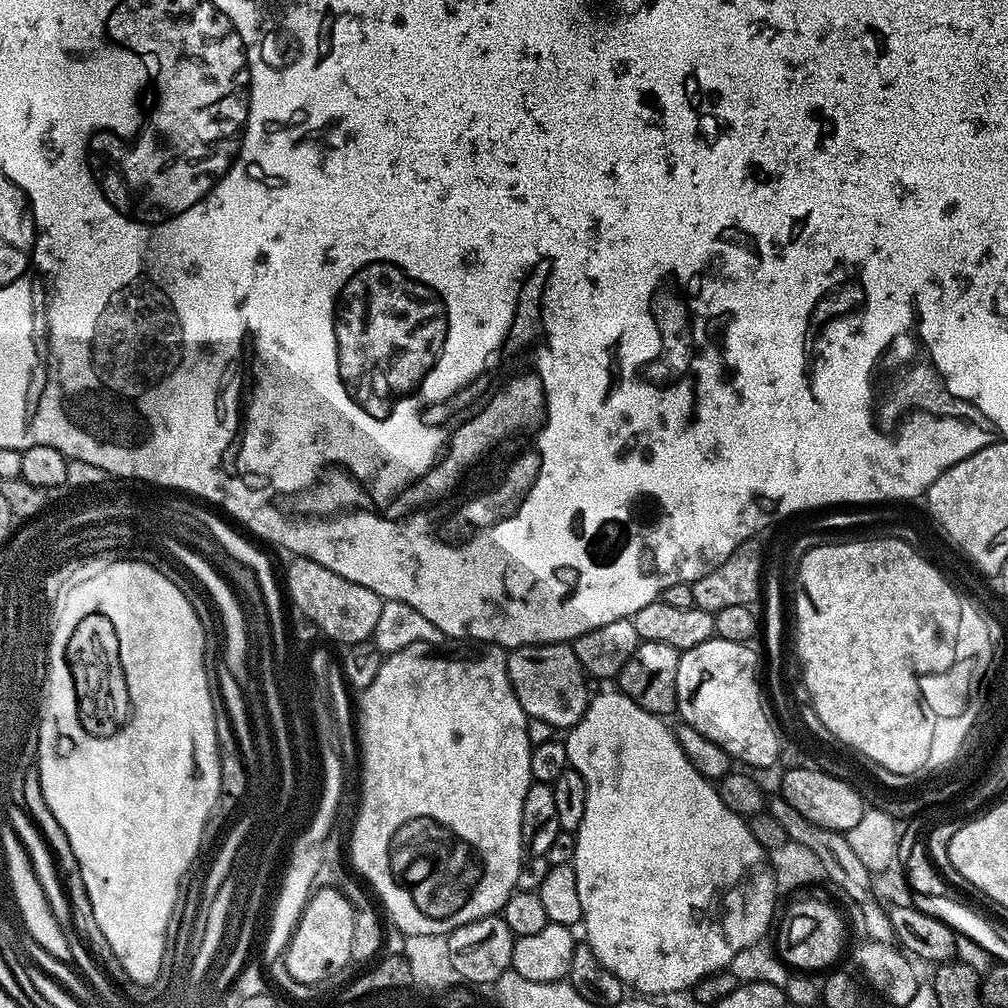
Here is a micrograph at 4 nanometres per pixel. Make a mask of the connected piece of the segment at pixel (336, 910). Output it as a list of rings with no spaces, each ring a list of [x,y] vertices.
[[[338,887],[317,888],[308,897],[295,932],[288,943],[283,957],[290,974],[304,984],[317,986],[327,976],[343,970],[353,963],[351,942],[354,940],[356,910]]]

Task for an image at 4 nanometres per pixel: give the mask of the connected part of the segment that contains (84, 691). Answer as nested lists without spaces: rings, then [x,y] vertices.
[[[134,560],[118,561],[106,565],[97,573],[77,579],[60,597],[51,622],[47,681],[39,705],[42,719],[38,724],[40,733],[36,736],[34,764],[40,769],[46,806],[50,806],[58,826],[62,826],[70,846],[74,846],[74,858],[78,858],[82,882],[86,882],[86,894],[90,894],[90,904],[94,906],[94,919],[120,963],[121,973],[128,975],[136,986],[152,986],[157,983],[155,980],[160,976],[160,949],[162,952],[168,947],[164,936],[168,932],[169,914],[174,910],[181,884],[189,875],[188,867],[195,862],[196,855],[200,852],[204,827],[207,826],[212,811],[217,811],[221,796],[219,744],[215,736],[214,709],[211,706],[210,686],[207,685],[204,665],[205,641],[204,624],[200,621],[195,606],[188,601],[187,594],[168,574]]]

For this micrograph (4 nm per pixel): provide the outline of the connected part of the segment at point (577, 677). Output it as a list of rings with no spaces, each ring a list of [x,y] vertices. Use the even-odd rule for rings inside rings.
[[[571,643],[562,644],[529,644],[526,648],[513,648],[507,653],[508,678],[512,690],[522,710],[531,719],[546,722],[554,730],[571,730],[580,721],[582,714],[590,703],[589,681],[586,679],[584,668],[578,662]]]

